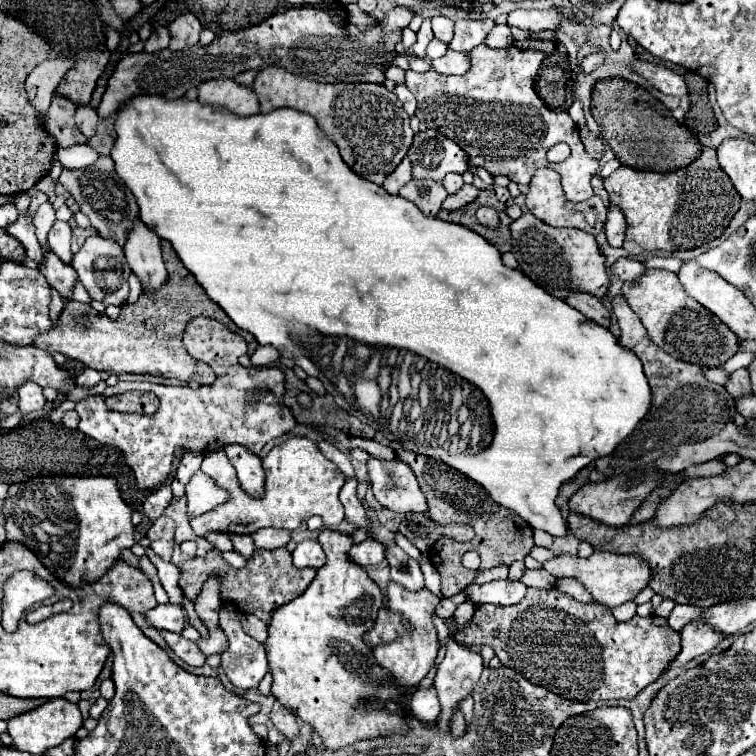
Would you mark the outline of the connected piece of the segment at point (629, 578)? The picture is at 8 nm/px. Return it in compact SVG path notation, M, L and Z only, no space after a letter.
M597 550L589 558L573 558L573 556L557 556L543 564L543 568L553 574L555 578L577 578L583 586L595 596L595 600L603 606L615 608L623 602L633 600L641 590L647 588L651 580L649 564L637 554L615 554L615 552L601 552Z

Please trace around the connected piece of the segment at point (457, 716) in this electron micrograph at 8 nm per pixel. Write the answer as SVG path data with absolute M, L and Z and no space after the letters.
M459 708L453 710L453 720L451 720L451 734L454 737L460 737L465 730L465 718L463 718L463 712Z

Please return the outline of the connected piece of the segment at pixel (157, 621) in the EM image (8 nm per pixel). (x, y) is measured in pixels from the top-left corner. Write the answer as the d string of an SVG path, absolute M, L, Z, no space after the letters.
M159 604L157 608L149 610L145 618L147 618L147 624L153 626L155 630L181 634L185 628L185 610L177 604Z

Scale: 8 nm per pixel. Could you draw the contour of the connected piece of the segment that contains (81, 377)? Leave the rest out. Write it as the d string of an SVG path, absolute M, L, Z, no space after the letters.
M85 368L81 374L75 374L75 376L73 376L73 380L75 380L75 386L81 386L81 388L91 388L91 386L99 384L101 376L99 376L99 372L97 372L97 370Z

